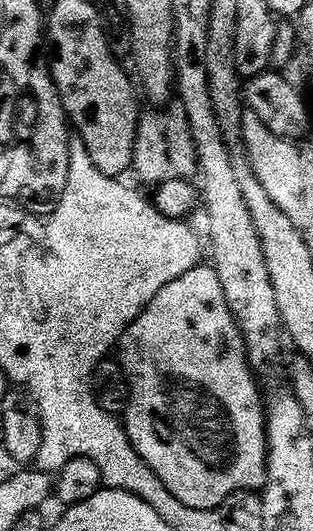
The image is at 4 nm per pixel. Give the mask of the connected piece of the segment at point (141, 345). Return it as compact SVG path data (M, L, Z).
M199 264L195 269L188 271L181 278L174 279L172 283L160 290L154 296L153 301L142 310L125 331L118 344L119 353L118 362L128 381L128 406L122 414L122 424L127 429L130 443L136 448L138 455L150 466L154 475L158 475L158 479L162 479L162 483L166 483L166 487L170 491L170 495L174 495L174 499L186 503L186 507L216 511L230 495L263 490L268 475L266 401L262 393L260 397L260 389L256 386L258 377L253 373L251 365L248 364L248 349L244 345L244 337L226 303L222 283L211 264Z

